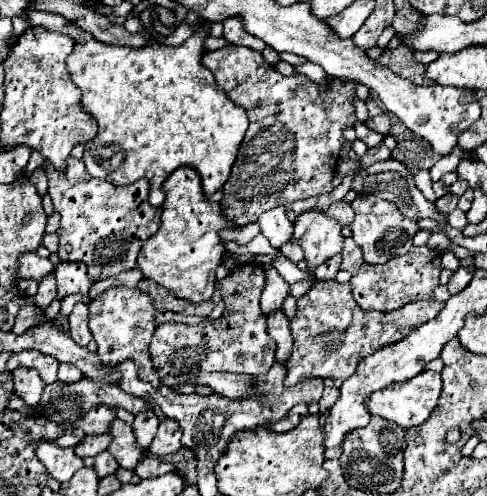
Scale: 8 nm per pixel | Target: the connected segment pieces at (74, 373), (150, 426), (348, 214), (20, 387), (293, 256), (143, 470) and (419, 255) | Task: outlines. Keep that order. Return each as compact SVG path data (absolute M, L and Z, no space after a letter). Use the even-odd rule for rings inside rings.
M60 364L60 370L58 370L58 380L60 382L76 382L82 378L82 372L72 366L72 364Z
M144 408L144 410L140 410L140 412L136 414L132 426L134 426L136 440L138 440L140 446L144 446L144 448L150 446L150 442L152 442L154 436L156 436L158 424L160 424L160 420L156 418L156 414L154 414L150 408Z
M346 202L332 204L332 206L326 210L326 216L334 218L340 226L348 226L348 224L352 224L352 220L354 220L354 212L352 212L350 204L346 204Z
M16 368L12 372L12 378L14 378L14 392L24 400L24 404L36 406L40 402L42 390L46 386L40 380L40 374L30 368Z
M288 240L281 246L280 252L282 252L285 257L292 260L292 262L295 264L297 264L298 261L304 259L301 247L291 240Z
M146 456L136 468L134 472L142 478L142 476L156 476L156 474L166 474L166 472L178 472L176 466L168 464L162 458L154 458L154 456Z
M412 246L408 254L388 260L384 266L372 266L362 264L360 270L354 272L350 284L354 300L362 310L378 310L378 312L392 312L396 308L402 308L404 304L418 302L418 300L430 300L432 290L440 284L438 276L442 272L440 266L440 254L430 250L428 246Z

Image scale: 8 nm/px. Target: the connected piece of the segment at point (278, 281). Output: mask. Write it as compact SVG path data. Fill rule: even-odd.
M264 266L264 272L266 272L266 288L262 292L262 310L268 314L270 310L276 310L282 306L290 290L290 284L272 266Z

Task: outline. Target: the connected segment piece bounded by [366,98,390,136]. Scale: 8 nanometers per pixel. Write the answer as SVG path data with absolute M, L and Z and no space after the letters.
M368 98L366 102L368 110L370 110L370 122L368 122L368 128L374 130L374 132L380 132L382 136L386 136L390 132L390 118L378 108L378 104L374 102L374 98Z

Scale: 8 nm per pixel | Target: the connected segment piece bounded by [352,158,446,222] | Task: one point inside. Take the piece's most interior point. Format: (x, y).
(390, 179)

